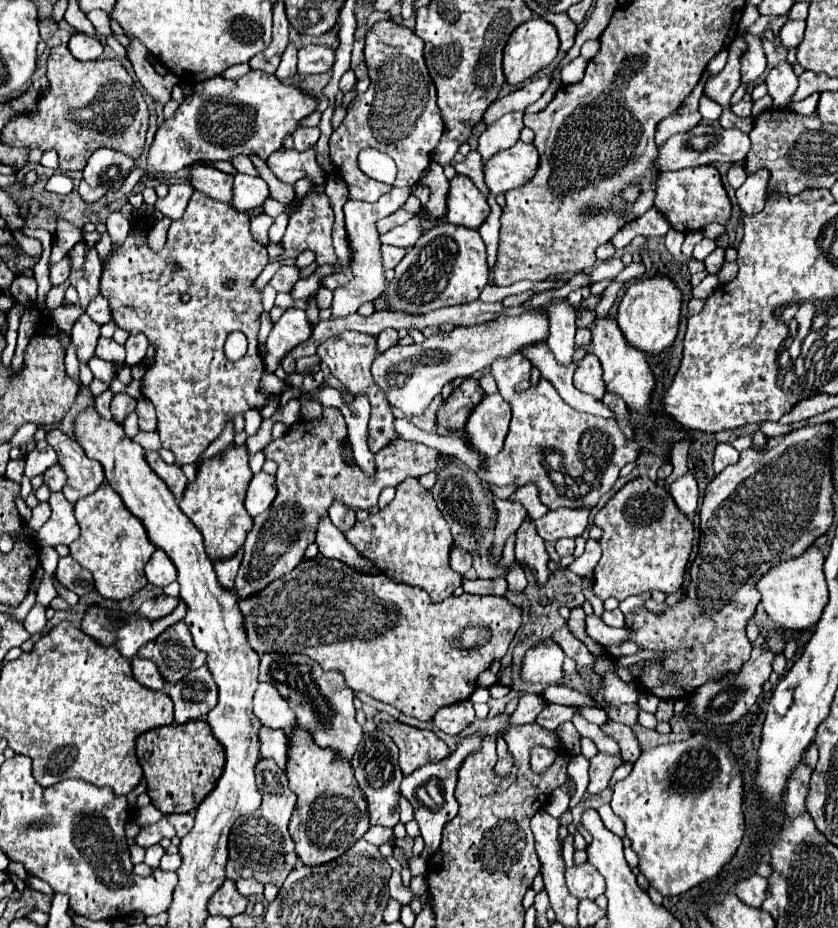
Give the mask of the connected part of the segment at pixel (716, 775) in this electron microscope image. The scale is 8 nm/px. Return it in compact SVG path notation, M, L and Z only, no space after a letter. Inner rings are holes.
M697 733L687 741L665 743L651 751L643 751L635 761L629 777L615 783L611 809L625 823L625 835L631 839L631 847L639 855L639 871L663 897L681 895L701 881L717 875L723 865L731 861L741 843L745 829L745 819L741 811L741 769L739 765L729 767L729 763L737 761L733 761L733 753L727 745Z

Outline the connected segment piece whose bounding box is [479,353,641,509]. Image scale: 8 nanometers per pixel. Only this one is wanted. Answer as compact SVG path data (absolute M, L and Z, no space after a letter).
M521 353L511 359L497 359L491 365L499 393L511 405L513 419L501 455L489 457L487 473L479 475L495 485L515 483L521 487L535 481L541 501L549 509L595 507L601 495L617 481L621 467L639 457L641 445L637 441L625 441L615 419L573 411L573 407L569 407L561 395L557 395L557 389L543 377L535 385L529 383L525 391L517 391L517 383L529 381L529 371L531 363Z

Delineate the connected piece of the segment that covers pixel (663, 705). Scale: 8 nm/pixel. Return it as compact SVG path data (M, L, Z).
M663 699L659 703L659 709L655 713L657 721L669 721L673 717L673 703L675 703L675 699Z

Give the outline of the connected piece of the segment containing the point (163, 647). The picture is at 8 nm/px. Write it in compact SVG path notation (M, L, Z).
M183 621L163 631L159 639L143 645L139 655L143 659L151 659L169 685L181 681L187 673L199 669L205 663L205 653L195 647Z

